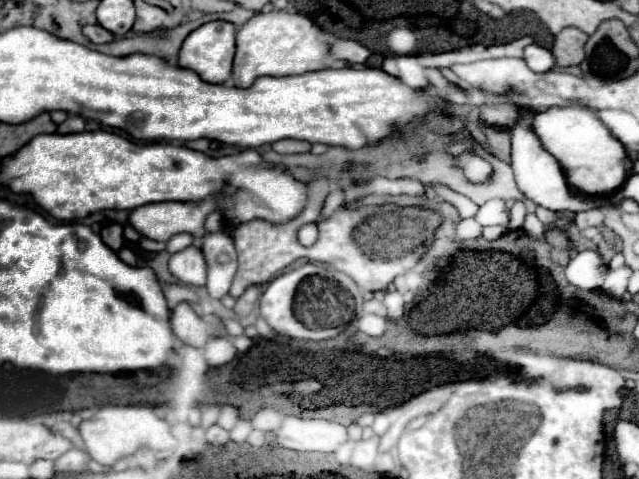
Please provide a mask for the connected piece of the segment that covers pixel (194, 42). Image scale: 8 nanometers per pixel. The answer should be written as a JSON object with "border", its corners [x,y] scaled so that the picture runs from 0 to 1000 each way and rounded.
{"border":[[[326,46],[291,75],[279,113],[279,138],[304,146],[316,167],[329,175],[351,175],[363,154],[366,104],[366,54],[360,46]]]}

